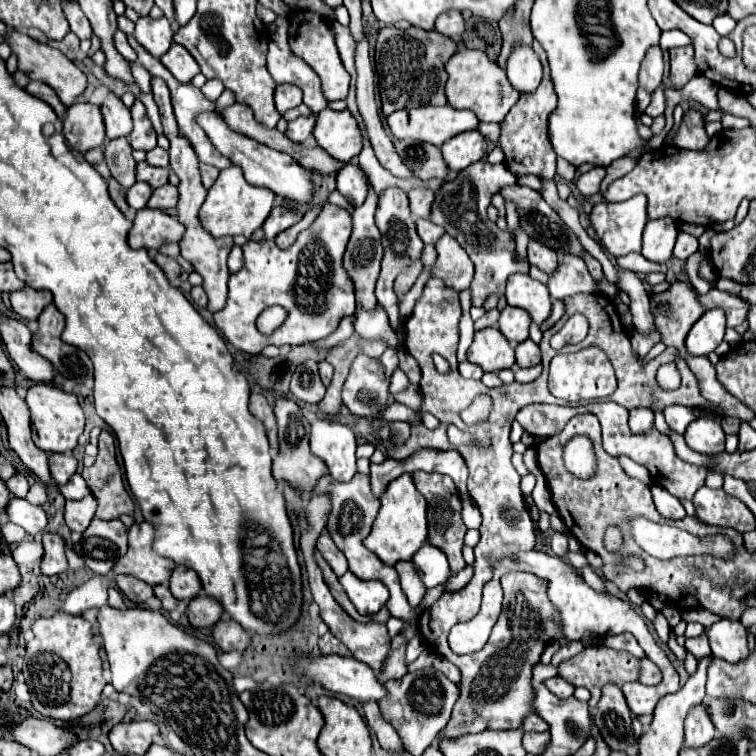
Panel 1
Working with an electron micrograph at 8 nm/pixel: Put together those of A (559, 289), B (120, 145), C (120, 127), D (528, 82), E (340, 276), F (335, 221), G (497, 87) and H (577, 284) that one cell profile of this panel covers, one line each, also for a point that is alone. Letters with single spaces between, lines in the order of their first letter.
A H
B
C
D
E F
G

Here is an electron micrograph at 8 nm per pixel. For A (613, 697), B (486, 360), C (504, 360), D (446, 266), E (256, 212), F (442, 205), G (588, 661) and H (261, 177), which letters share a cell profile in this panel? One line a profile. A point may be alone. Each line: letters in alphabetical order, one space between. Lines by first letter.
A
B C
D
E
F
G
H

